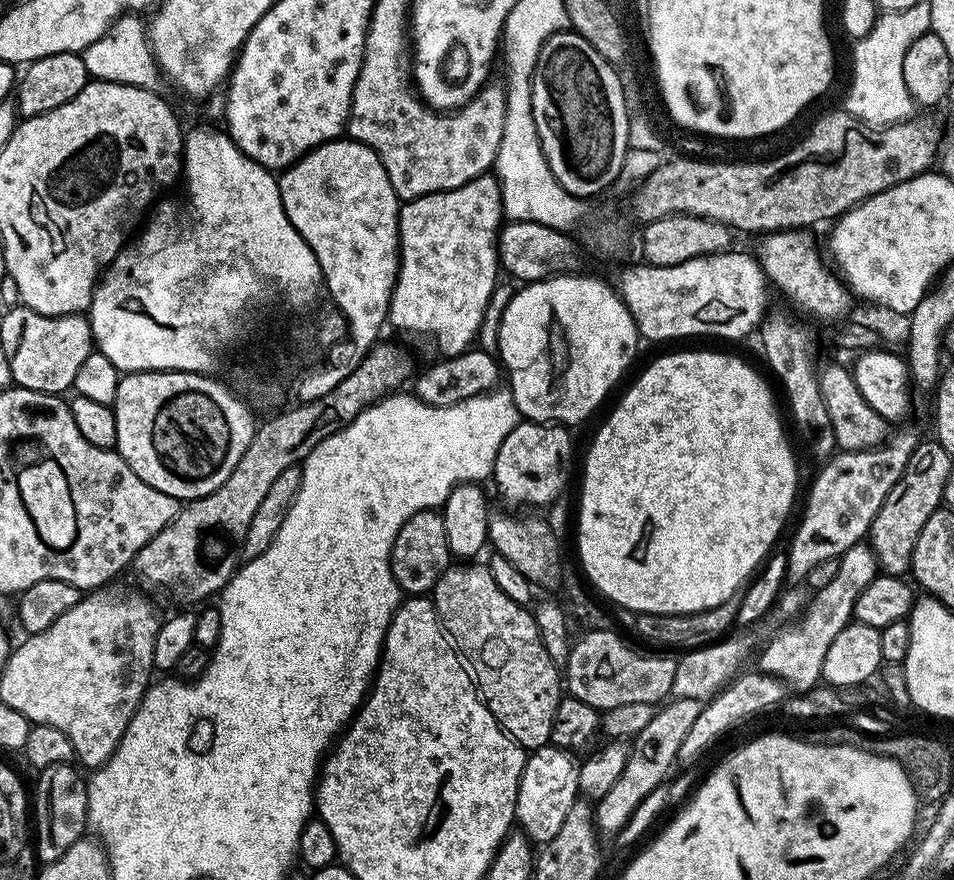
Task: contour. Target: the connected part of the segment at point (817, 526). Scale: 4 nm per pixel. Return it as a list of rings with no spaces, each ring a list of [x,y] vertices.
[[[904,428],[901,432],[893,431],[876,448],[867,448],[864,452],[835,453],[836,457],[817,474],[808,492],[804,517],[792,536],[792,545],[787,545],[789,577],[807,578],[814,566],[830,558],[839,560],[846,550],[850,550],[850,546],[861,543],[867,537],[874,514],[882,510],[886,494],[890,494],[890,490],[894,490],[894,482],[902,478],[917,443],[915,430]]]

